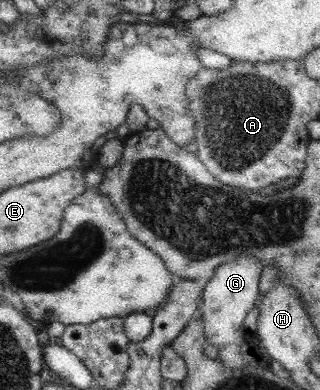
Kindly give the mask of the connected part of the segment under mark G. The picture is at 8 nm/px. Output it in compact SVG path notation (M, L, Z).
M240 256L218 266L212 278L203 284L198 318L203 322L207 344L218 347L218 360L229 369L239 369L246 364L242 359L247 349L243 338L246 330L241 324L248 312L254 309L254 302L259 297L258 279L263 269L260 267L260 262L254 260L254 256Z

